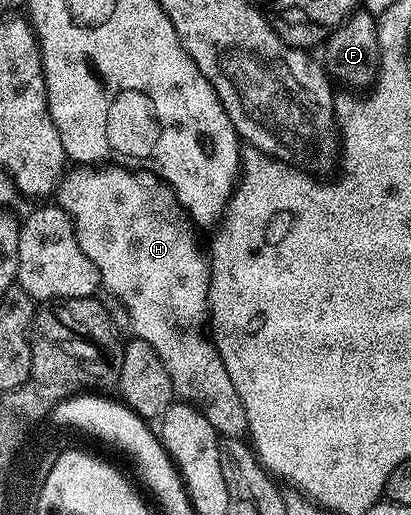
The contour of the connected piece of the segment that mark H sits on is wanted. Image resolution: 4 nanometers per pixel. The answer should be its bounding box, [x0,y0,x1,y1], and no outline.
[58,165,248,437]

